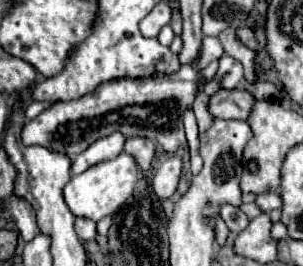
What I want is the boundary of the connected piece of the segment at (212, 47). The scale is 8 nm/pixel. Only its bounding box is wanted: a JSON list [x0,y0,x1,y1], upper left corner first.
[194,37,224,73]

